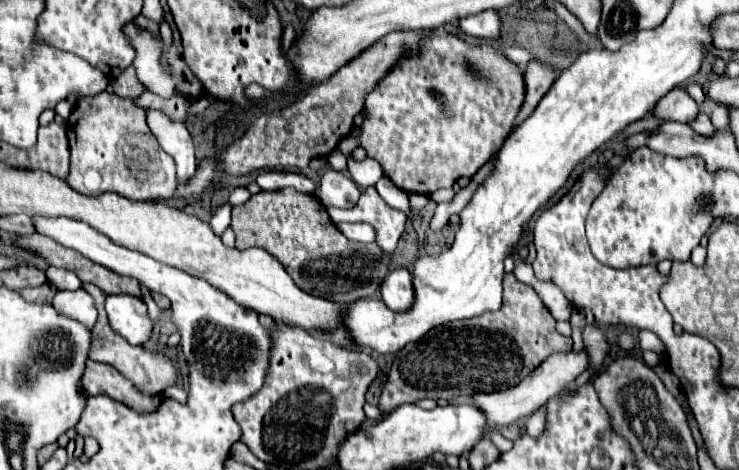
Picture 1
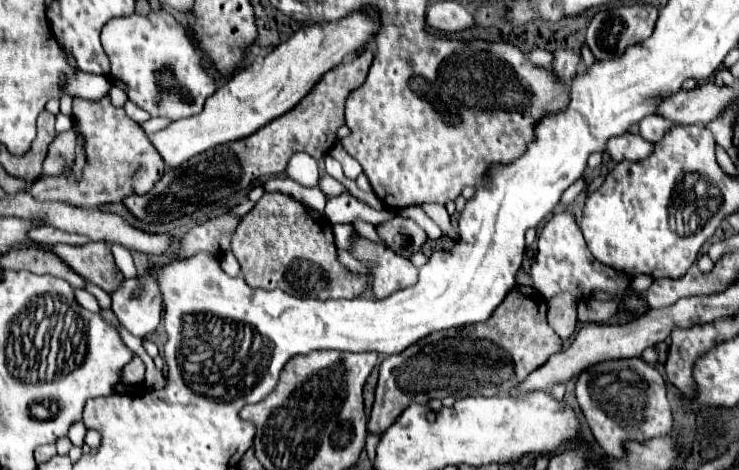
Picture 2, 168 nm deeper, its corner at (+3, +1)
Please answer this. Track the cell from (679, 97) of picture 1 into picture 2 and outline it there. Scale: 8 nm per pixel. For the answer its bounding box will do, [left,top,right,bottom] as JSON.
[639,114,673,142]

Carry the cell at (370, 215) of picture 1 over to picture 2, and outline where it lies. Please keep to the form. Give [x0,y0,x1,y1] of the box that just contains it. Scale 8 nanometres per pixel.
[333,224,355,250]

